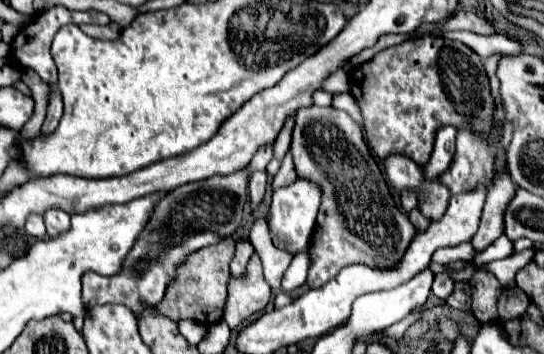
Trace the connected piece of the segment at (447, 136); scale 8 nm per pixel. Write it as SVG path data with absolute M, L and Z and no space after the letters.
M445 126L437 132L431 158L425 164L425 180L433 180L441 176L451 164L453 154L455 154L455 134L457 134L457 128L453 126Z

